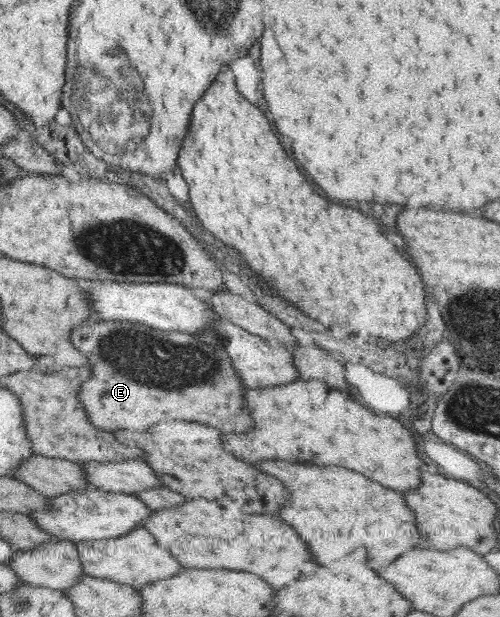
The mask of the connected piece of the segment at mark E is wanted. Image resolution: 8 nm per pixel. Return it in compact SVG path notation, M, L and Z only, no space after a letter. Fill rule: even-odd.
M91 317L79 325L74 341L89 356L92 377L82 384L79 400L89 419L103 431L136 430L144 432L161 422L203 423L222 432L243 434L252 430L252 416L245 398L244 384L232 365L232 358L220 348L209 346L195 336L179 331L155 330L154 327L129 321L108 321Z

